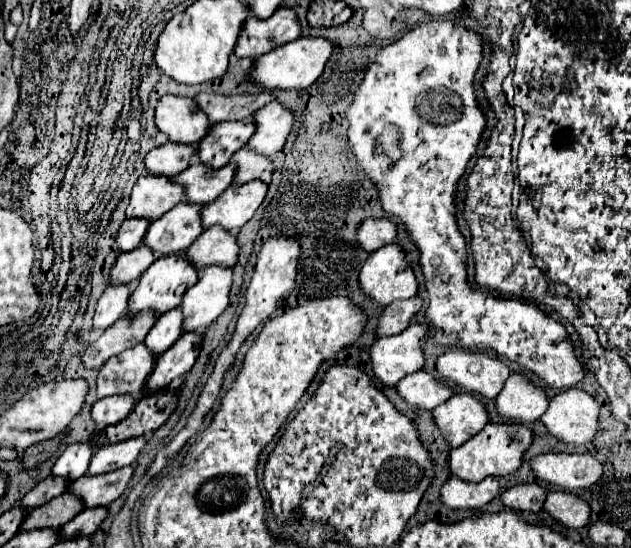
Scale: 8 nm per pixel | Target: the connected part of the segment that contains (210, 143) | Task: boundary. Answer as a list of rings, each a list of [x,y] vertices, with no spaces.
[[[243,121],[215,123],[207,133],[207,137],[199,143],[197,155],[207,167],[219,169],[229,163],[231,155],[237,149],[241,149],[253,133],[255,133],[255,123],[243,123]]]

